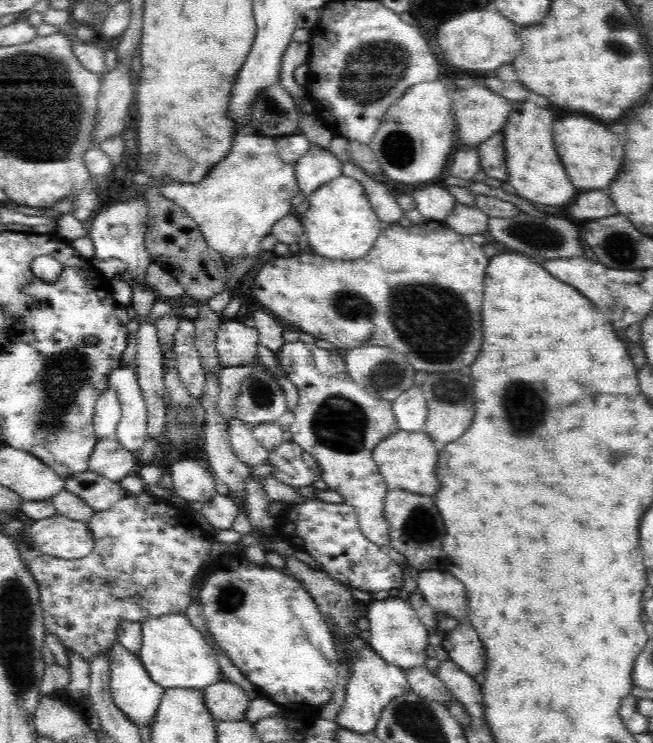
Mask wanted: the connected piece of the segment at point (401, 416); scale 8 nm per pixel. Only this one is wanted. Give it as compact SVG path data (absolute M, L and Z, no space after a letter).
M415 385L393 401L393 414L400 429L422 431L428 415L427 401L420 386Z

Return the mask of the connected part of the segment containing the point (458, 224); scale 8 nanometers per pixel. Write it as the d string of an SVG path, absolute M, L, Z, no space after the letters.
M456 203L444 222L458 234L472 235L487 231L489 216L478 207Z

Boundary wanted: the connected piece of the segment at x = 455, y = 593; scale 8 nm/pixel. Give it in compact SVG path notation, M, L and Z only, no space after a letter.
M436 569L421 571L417 579L417 592L425 601L448 618L459 620L466 616L466 590L462 582L448 572Z

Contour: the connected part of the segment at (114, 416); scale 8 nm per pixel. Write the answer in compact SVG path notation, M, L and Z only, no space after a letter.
M109 386L96 400L93 431L97 440L116 435L116 426L121 420L121 410L116 391L114 387Z

